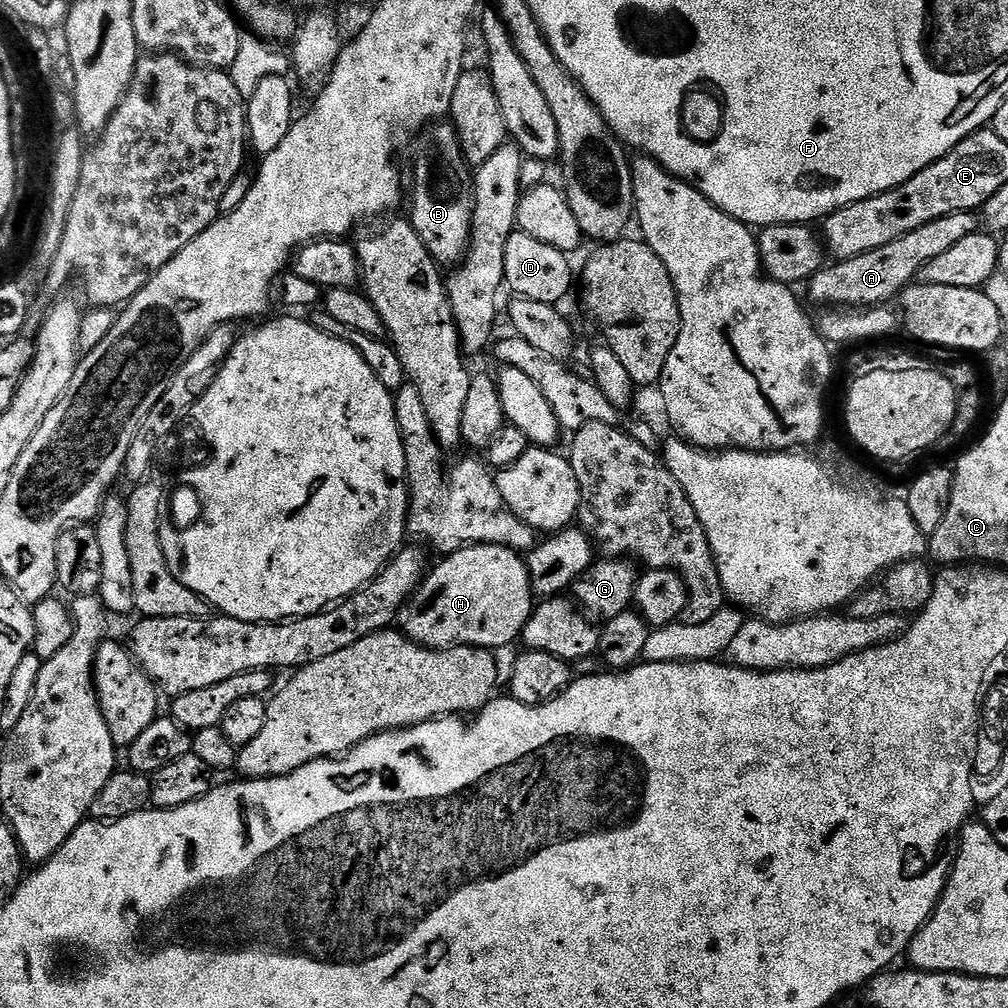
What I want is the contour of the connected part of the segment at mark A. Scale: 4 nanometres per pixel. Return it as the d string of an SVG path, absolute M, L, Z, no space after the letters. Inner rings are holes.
M955 212L953 216L918 226L918 230L910 230L910 234L894 238L894 242L886 242L886 246L878 246L878 250L870 250L866 254L832 262L821 268L806 282L808 296L814 303L824 304L820 306L835 306L840 310L863 310L887 305L919 277L926 262L938 258L938 254L946 254L954 242L966 238L977 228L977 217L970 212Z

